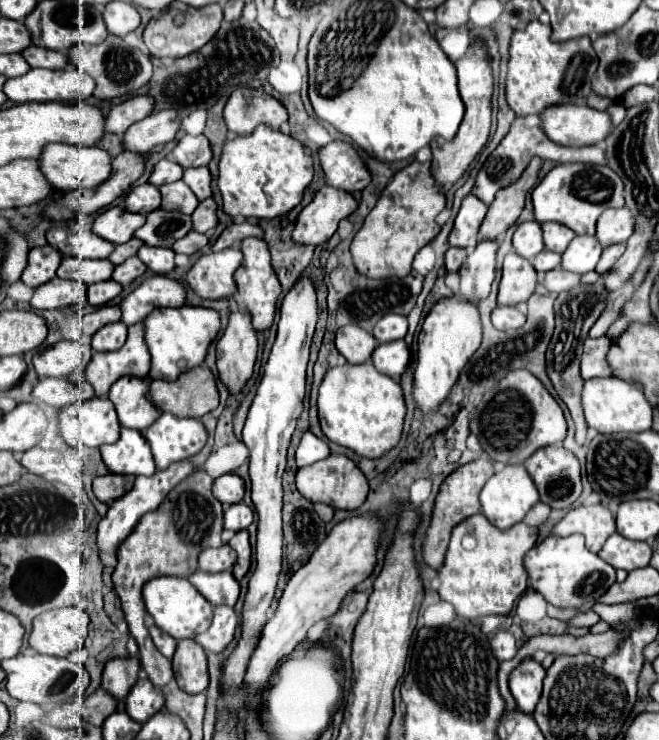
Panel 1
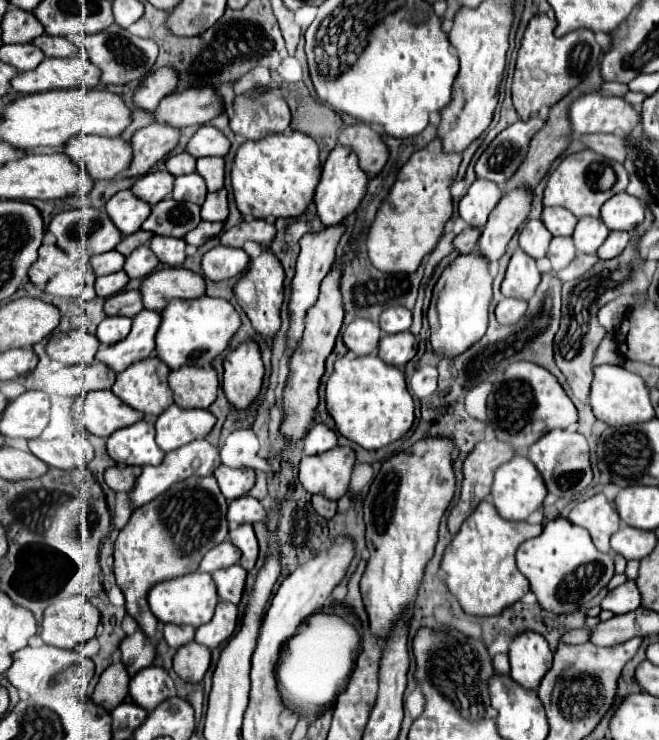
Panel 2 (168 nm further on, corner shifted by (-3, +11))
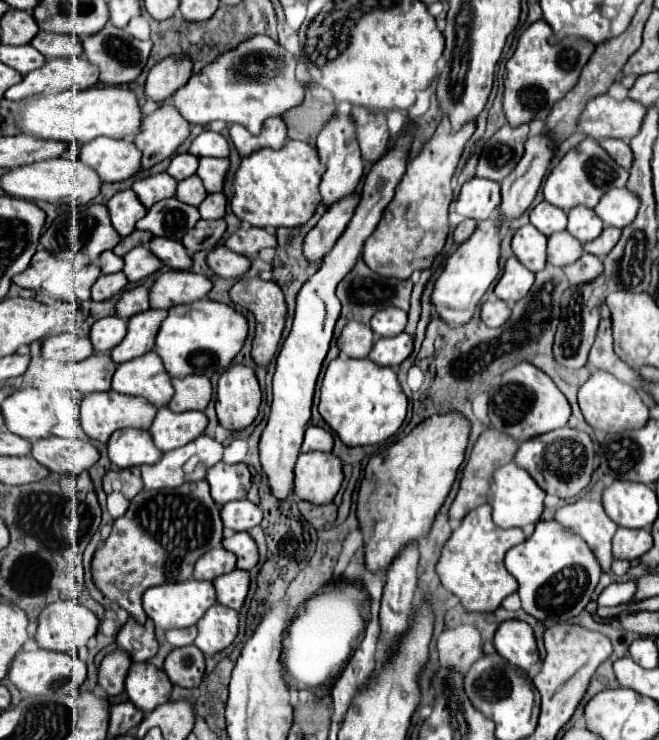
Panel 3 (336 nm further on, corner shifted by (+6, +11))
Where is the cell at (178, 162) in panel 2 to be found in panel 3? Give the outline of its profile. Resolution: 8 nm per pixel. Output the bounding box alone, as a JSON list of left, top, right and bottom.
[166,152,198,180]

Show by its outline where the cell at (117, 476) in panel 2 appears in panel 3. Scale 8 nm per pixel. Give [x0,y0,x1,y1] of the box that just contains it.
[102,466,142,500]

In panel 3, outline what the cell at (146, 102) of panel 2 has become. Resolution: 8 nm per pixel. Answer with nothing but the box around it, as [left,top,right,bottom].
[144,56,192,102]

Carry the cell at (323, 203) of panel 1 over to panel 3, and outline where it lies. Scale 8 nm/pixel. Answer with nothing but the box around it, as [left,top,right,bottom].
[316,116,362,206]

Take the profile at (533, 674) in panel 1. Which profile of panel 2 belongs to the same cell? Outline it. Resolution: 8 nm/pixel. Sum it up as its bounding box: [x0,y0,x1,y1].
[509,630,553,690]

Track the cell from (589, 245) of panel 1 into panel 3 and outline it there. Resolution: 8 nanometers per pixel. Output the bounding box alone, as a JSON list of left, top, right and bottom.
[566,206,604,244]

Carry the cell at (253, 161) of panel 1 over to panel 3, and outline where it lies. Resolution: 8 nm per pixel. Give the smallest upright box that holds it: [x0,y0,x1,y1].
[230,138,324,228]

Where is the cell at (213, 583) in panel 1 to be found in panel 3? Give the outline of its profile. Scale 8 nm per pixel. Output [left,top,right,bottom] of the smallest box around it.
[214,570,250,610]

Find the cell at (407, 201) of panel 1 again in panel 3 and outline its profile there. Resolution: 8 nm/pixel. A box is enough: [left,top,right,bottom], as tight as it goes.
[362,118,474,278]

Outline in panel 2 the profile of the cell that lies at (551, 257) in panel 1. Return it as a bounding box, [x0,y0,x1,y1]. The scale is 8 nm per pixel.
[547,236,577,270]

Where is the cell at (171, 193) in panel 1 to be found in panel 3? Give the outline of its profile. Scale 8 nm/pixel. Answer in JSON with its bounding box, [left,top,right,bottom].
[176,174,206,206]

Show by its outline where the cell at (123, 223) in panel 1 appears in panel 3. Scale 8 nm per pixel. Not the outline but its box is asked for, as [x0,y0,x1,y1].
[106,190,146,238]

